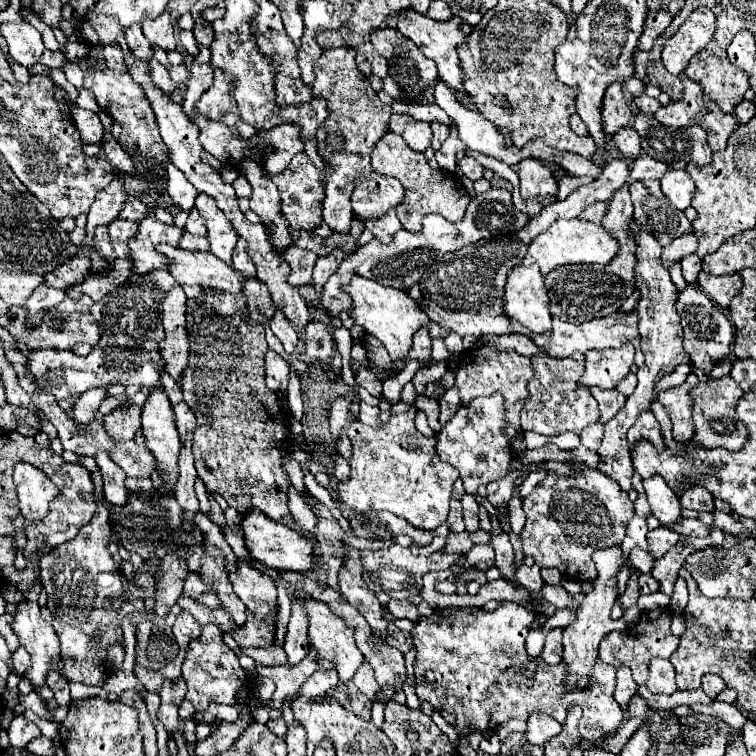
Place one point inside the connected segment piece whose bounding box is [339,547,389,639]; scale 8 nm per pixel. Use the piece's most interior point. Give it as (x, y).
(351, 584)

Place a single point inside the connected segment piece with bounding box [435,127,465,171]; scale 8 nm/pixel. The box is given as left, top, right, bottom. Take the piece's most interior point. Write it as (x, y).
(446, 156)

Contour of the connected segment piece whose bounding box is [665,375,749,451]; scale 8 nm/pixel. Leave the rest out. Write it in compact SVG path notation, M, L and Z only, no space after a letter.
M729 375L699 383L695 387L695 409L693 409L693 419L695 419L695 427L697 427L695 441L691 441L691 445L679 445L673 439L665 439L665 445L671 449L687 449L687 447L707 447L707 449L723 447L727 451L743 449L743 445L749 439L749 431L747 431L745 423L737 419L737 413L735 413L735 407L737 407L737 401L741 399L741 395L743 395L741 387Z

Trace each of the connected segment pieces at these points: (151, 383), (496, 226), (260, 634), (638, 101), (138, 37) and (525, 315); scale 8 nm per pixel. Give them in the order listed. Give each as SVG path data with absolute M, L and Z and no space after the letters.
M103 333L87 357L77 357L73 351L41 349L41 351L31 351L31 355L27 355L27 359L31 361L31 373L35 373L39 385L43 385L43 389L47 389L47 391L53 389L53 395L57 397L57 401L71 397L71 395L81 395L91 387L105 389L113 383L147 387L153 391L159 387L159 379L161 379L161 371L165 369L165 361L161 357L159 341L155 341L155 339L147 339L147 341L139 343L129 333L117 333L117 335Z
M489 189L487 193L475 195L467 205L465 217L457 223L449 223L445 217L439 217L439 215L427 215L423 221L423 229L419 233L401 229L399 233L395 233L395 237L389 245L373 239L367 245L359 247L357 253L345 257L341 267L337 269L337 273L329 277L329 281L323 289L323 309L327 309L327 313L331 313L331 317L339 317L341 311L351 309L352 301L347 294L341 291L341 285L343 285L343 281L349 281L355 273L359 273L367 279L375 279L377 275L383 275L385 287L399 287L399 285L411 287L421 279L427 265L431 261L441 259L445 253L455 253L465 245L477 243L479 239L517 233L527 223L529 223L529 217L513 207L511 193L507 189Z
M247 611L247 625L243 629L235 629L233 637L239 643L239 647L257 647L271 645L273 633L275 633L273 623L263 623L251 611Z
M645 93L643 95L635 95L633 97L633 103L643 111L643 113L655 113L655 109L659 109L659 101L653 99L653 97L647 97Z
M131 25L127 31L125 31L125 39L127 39L127 45L131 51L135 51L135 55L143 61L149 61L149 57L153 57L153 49L151 49L151 43L143 37L141 33L141 25Z
M517 265L507 275L505 313L533 333L551 333L551 313L537 265Z

